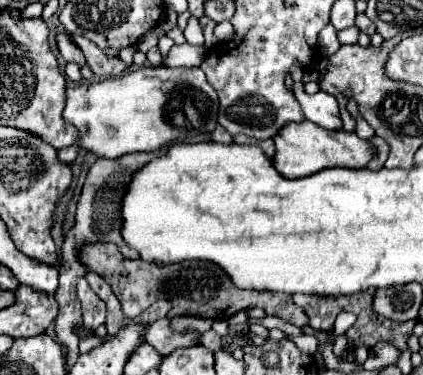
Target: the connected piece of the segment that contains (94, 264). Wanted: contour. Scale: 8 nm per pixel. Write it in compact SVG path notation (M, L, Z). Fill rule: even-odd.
M87 243L81 249L81 261L87 267L89 273L97 273L103 277L115 297L119 299L123 313L127 317L141 315L149 305L153 305L157 299L169 299L171 301L171 315L199 315L209 319L229 319L231 315L249 309L249 307L261 307L267 315L281 317L285 321L291 321L297 327L307 325L307 315L285 299L283 293L267 293L267 291L245 291L237 289L231 279L225 275L223 269L219 269L215 263L209 261L183 261L175 265L157 267L153 263L145 263L141 259L125 259L115 243Z

